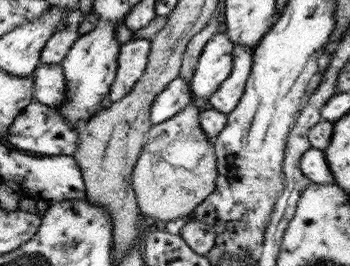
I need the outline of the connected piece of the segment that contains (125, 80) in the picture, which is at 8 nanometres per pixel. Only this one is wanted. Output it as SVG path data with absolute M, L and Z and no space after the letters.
M132 39L121 44L119 54L118 76L111 86L110 100L119 101L127 96L146 72L150 58L151 41Z

